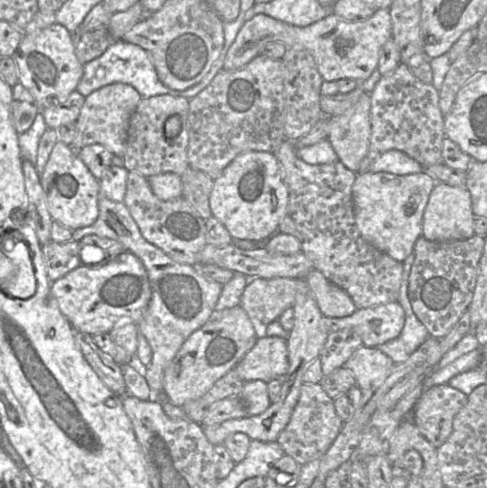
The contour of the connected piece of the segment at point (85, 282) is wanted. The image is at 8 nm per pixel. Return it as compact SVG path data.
M130 252L98 263L81 265L52 281L51 293L74 331L95 335L142 319L151 299L151 286L142 262Z

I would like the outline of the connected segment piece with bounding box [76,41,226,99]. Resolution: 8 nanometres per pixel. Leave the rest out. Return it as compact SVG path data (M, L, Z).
M117 41L100 57L83 65L83 76L77 85L76 90L86 97L106 85L126 83L134 87L142 98L169 94L173 96L185 96L190 99L191 96L197 95L200 91L206 88L214 76L223 69L225 54L226 52L221 51L218 60L212 64L210 71L200 82L186 90L176 91L168 88L160 81L152 60L146 50L130 42Z

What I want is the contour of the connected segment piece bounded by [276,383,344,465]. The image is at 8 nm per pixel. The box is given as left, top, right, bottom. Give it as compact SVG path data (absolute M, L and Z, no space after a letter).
M303 384L290 421L279 434L276 442L286 455L292 457L299 465L303 465L321 459L339 435L343 425L344 421L336 413L334 400L327 395L322 385Z

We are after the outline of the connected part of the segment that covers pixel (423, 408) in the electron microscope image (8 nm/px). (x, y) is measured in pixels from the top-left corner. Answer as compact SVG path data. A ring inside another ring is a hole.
M448 384L434 385L424 389L409 418L438 448L452 433L453 419L467 401L468 395Z

